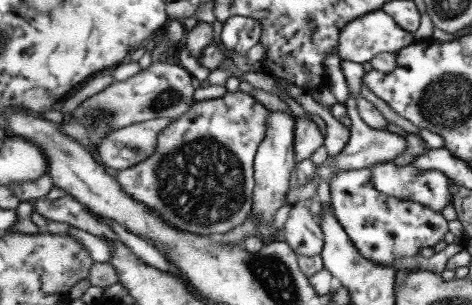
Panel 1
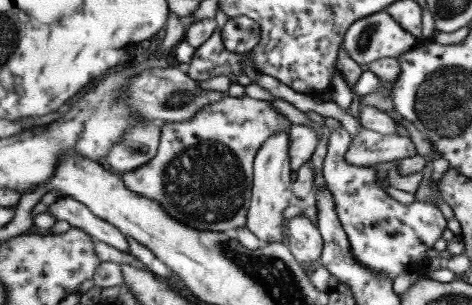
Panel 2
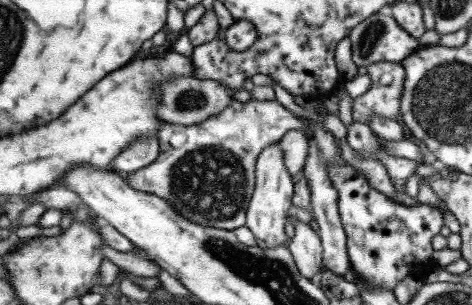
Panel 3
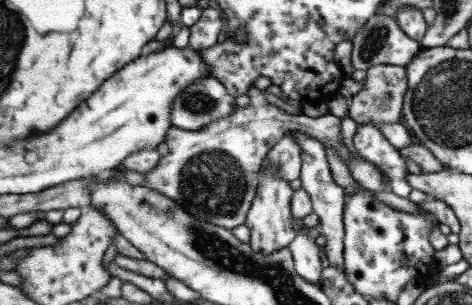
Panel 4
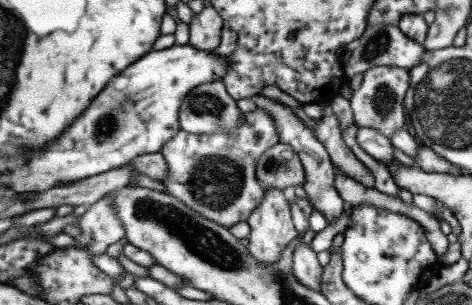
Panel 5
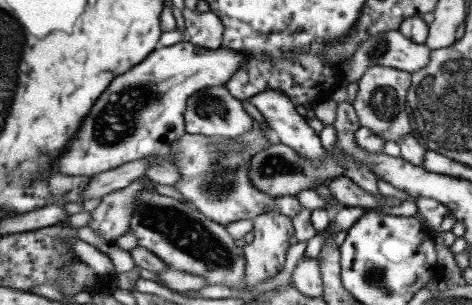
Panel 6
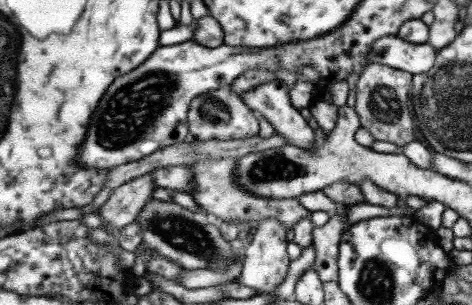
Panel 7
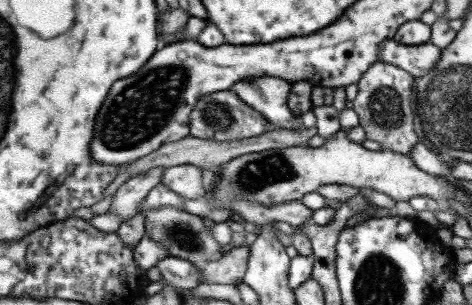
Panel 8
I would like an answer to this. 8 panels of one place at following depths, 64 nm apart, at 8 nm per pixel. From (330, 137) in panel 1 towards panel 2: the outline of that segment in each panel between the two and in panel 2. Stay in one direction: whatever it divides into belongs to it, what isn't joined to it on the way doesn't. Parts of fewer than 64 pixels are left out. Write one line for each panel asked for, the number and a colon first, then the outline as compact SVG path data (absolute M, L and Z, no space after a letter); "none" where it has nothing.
2: M339 128L331 134L327 146L327 158L323 164L323 176L329 190L335 194L339 218L349 234L355 258L375 272L391 276L393 280L405 270L419 270L427 262L427 252L433 248L435 240L447 228L447 220L441 216L437 206L429 202L401 204L393 200L379 184L373 168L351 166L345 162L347 152L353 146L353 136L349 130Z

